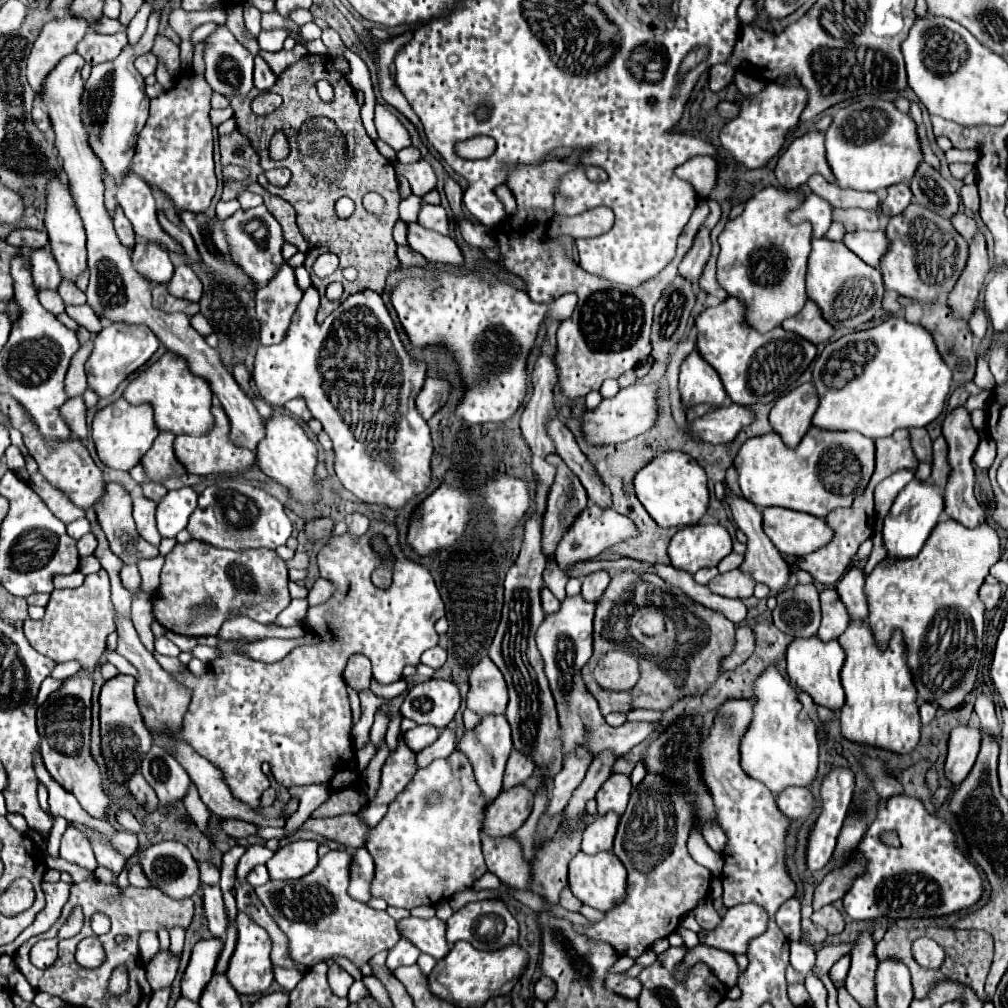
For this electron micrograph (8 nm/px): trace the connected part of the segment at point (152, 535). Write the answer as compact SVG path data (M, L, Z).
M143 495L133 497L133 519L137 523L139 535L149 543L159 545L161 535L159 535L159 531L155 527L155 507L157 507L157 503L149 501Z

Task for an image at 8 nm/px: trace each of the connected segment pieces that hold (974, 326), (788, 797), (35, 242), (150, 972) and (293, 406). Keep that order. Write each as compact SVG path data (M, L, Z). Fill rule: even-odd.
M981 303L977 305L977 313L973 315L973 319L969 319L969 327L971 327L971 333L975 337L975 343L981 343L985 333L987 333L987 325L989 325L989 319L985 317L985 311L981 309Z
M787 787L777 795L777 807L789 819L807 817L813 809L813 795L805 787Z
M17 229L17 231L9 233L7 243L13 247L29 247L31 251L35 251L35 249L47 249L49 237L45 231L37 233L33 229Z
M169 949L159 951L146 966L146 977L153 991L171 985L179 969L179 955L173 955Z
M293 399L293 401L289 401L289 403L285 405L285 409L287 409L293 417L299 417L299 419L303 419L303 421L309 421L309 419L311 419L311 413L309 413L309 409L305 407L305 401L303 401L303 399Z

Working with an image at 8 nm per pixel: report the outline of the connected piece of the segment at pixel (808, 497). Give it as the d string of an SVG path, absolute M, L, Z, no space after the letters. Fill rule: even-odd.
M811 427L803 441L791 449L775 431L771 431L747 439L733 465L739 473L743 497L753 505L785 507L825 517L835 507L849 507L853 499L865 491L875 469L875 441L853 431L825 431ZM841 441L853 441L853 453L843 447L833 447L841 445Z

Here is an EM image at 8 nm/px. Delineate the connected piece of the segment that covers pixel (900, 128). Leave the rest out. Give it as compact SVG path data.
M863 99L839 109L831 127L825 131L825 147L837 183L861 191L877 191L895 183L907 183L923 161L917 123L911 115L901 113L891 101L883 99Z

